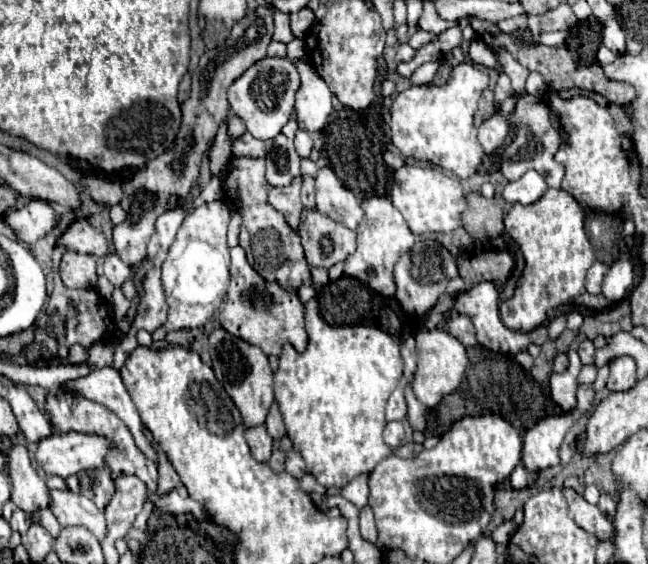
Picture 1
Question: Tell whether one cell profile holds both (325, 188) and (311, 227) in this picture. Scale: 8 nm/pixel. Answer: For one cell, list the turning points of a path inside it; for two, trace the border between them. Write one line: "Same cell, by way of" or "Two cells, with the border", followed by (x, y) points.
Two cells, with the border (315, 177), (316, 208), (322, 214), (332, 218), (332, 220), (344, 224), (350, 230), (355, 230)

